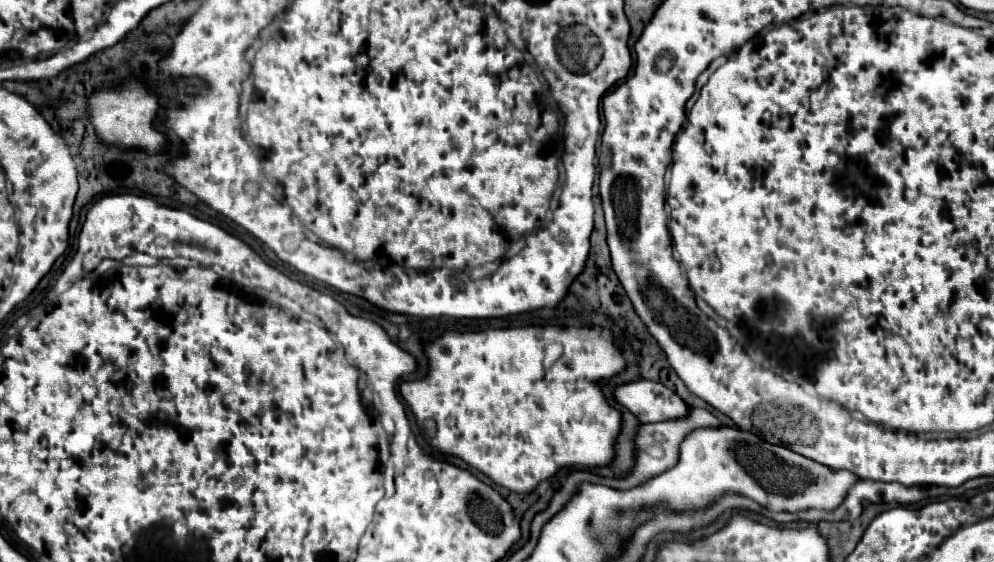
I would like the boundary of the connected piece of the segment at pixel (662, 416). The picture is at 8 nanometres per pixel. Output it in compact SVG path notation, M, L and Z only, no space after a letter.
M637 379L615 387L613 397L619 405L629 409L641 423L667 421L689 413L687 403L677 393L673 393L661 383L647 379Z

